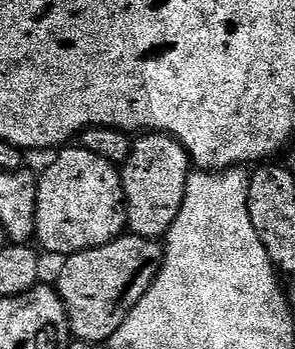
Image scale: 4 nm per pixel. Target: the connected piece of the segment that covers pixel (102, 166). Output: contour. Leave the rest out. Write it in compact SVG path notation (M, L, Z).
M63 149L59 153L63 154L47 168L46 175L36 182L36 242L48 253L61 256L97 250L118 241L124 234L124 195L119 171L92 152L70 149Z

